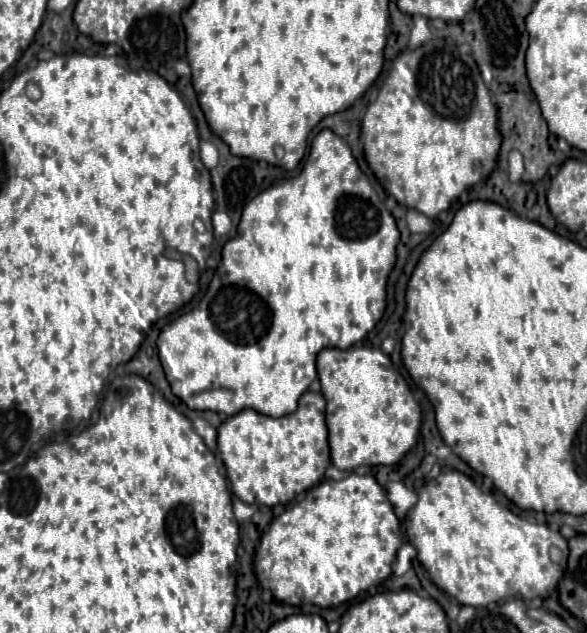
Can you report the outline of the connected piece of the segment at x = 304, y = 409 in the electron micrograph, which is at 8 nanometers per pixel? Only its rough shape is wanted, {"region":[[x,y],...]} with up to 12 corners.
{"region":[[326,400],[218,426],[232,492],[288,504],[330,466]]}

